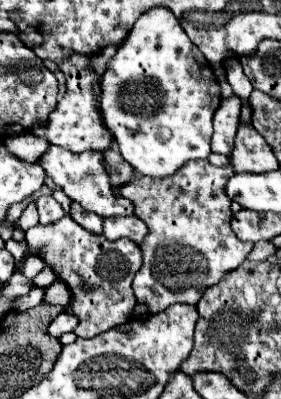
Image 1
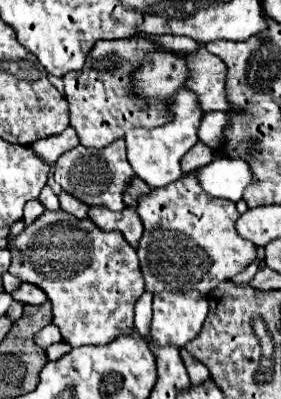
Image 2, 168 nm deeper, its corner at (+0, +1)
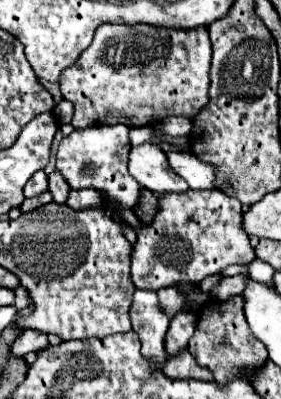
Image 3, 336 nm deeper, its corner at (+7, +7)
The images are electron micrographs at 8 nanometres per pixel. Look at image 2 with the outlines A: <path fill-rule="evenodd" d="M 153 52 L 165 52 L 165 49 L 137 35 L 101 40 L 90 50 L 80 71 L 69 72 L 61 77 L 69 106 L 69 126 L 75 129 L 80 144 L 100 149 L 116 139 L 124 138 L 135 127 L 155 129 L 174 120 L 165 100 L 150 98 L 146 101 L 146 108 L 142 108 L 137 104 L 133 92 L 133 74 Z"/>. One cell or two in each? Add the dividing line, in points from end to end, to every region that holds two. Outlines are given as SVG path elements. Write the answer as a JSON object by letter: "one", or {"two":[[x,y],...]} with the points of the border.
{"A":"one"}

